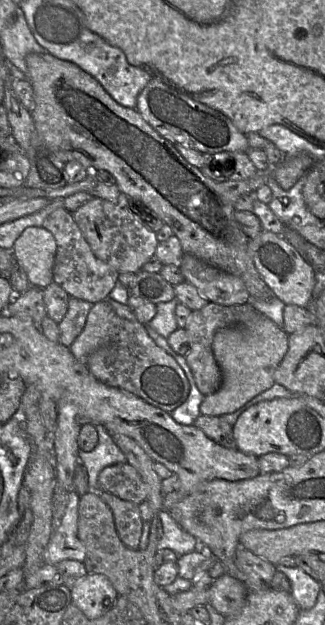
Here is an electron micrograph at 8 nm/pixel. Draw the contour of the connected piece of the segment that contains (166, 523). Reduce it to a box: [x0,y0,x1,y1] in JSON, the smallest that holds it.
[154,509,206,556]

